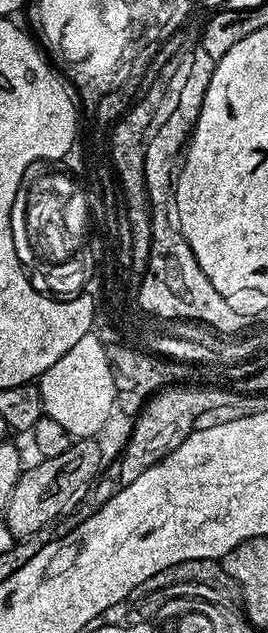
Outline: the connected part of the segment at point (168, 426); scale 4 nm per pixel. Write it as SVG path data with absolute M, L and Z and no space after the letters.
M177 384L166 386L163 390L156 391L147 402L143 410L135 415L132 426L132 435L128 438L128 446L122 450L123 456L134 456L134 462L130 466L137 470L134 476L130 476L131 482L141 474L147 466L159 462L166 457L186 436L190 436L196 429L198 416L206 412L206 408L222 408L225 404L233 405L238 397L235 389L215 390L217 387L212 384Z

